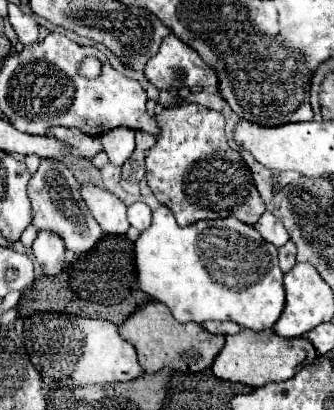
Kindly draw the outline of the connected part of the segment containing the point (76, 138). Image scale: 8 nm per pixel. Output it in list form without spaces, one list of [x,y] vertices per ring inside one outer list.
[[[54,127],[50,131],[50,137],[56,137],[60,141],[66,141],[68,145],[72,145],[80,155],[84,155],[86,159],[92,159],[92,155],[98,155],[104,151],[100,137],[92,137],[92,135],[84,135],[78,129],[64,129],[64,127]]]

